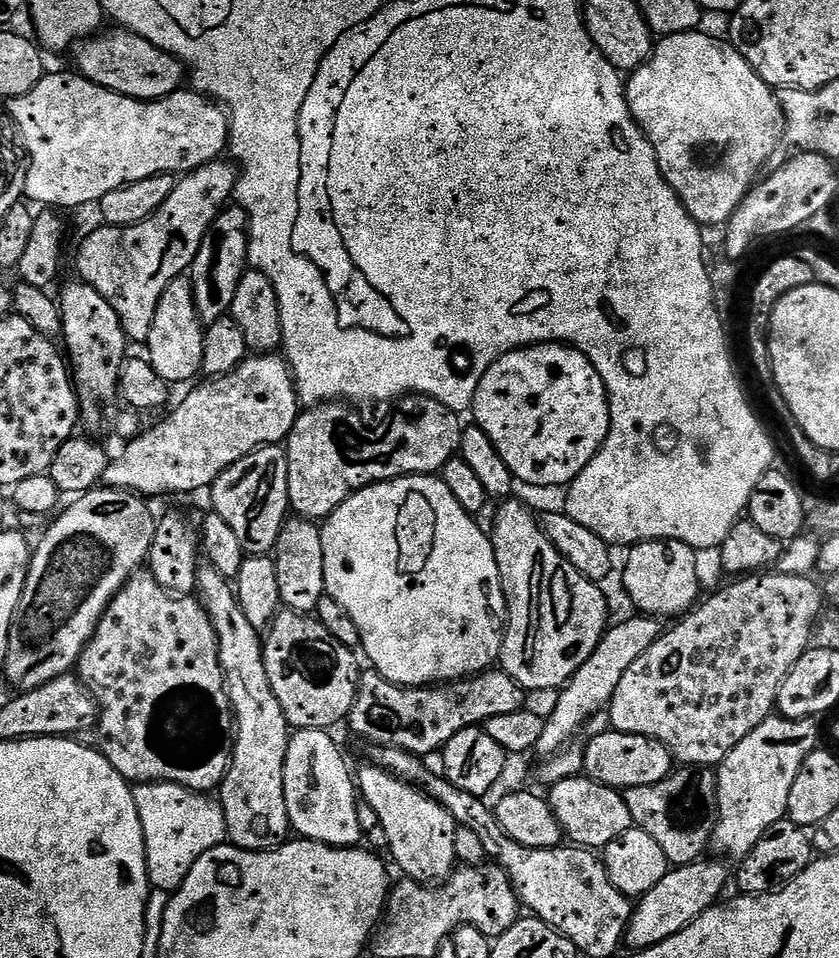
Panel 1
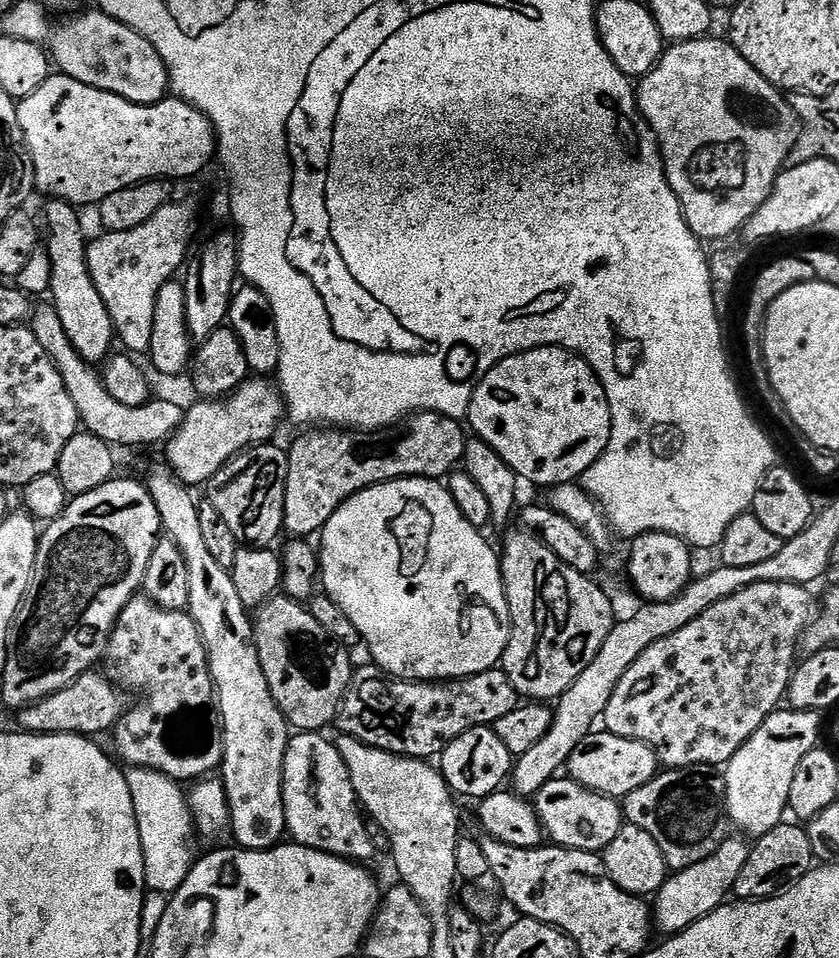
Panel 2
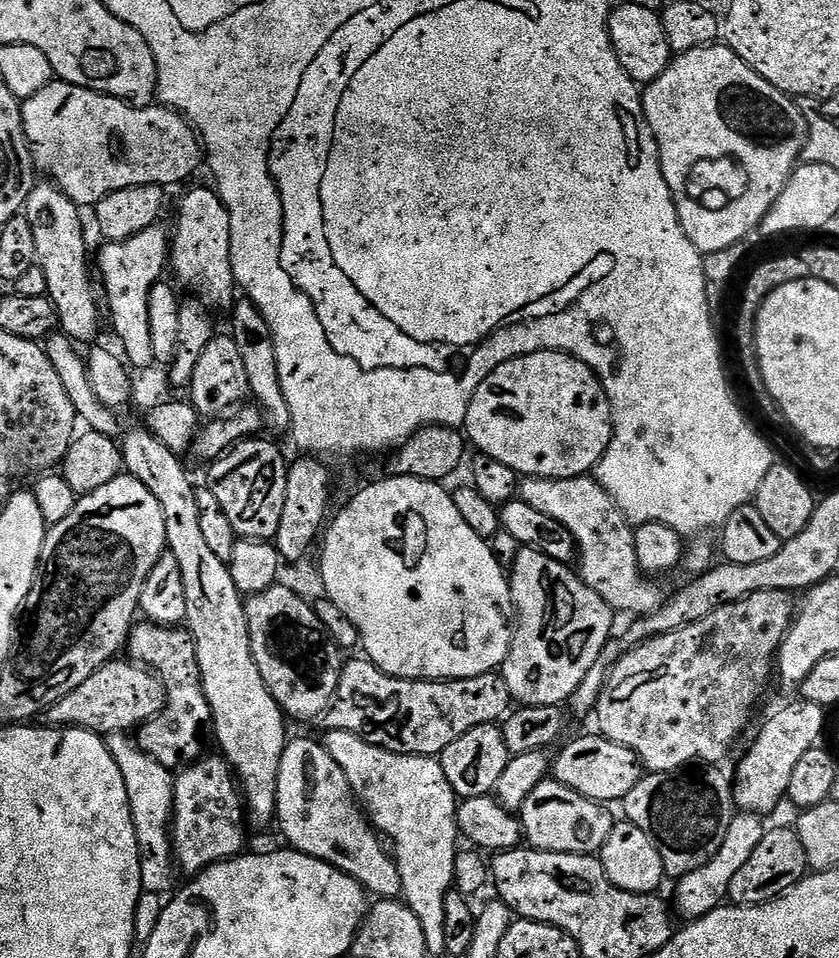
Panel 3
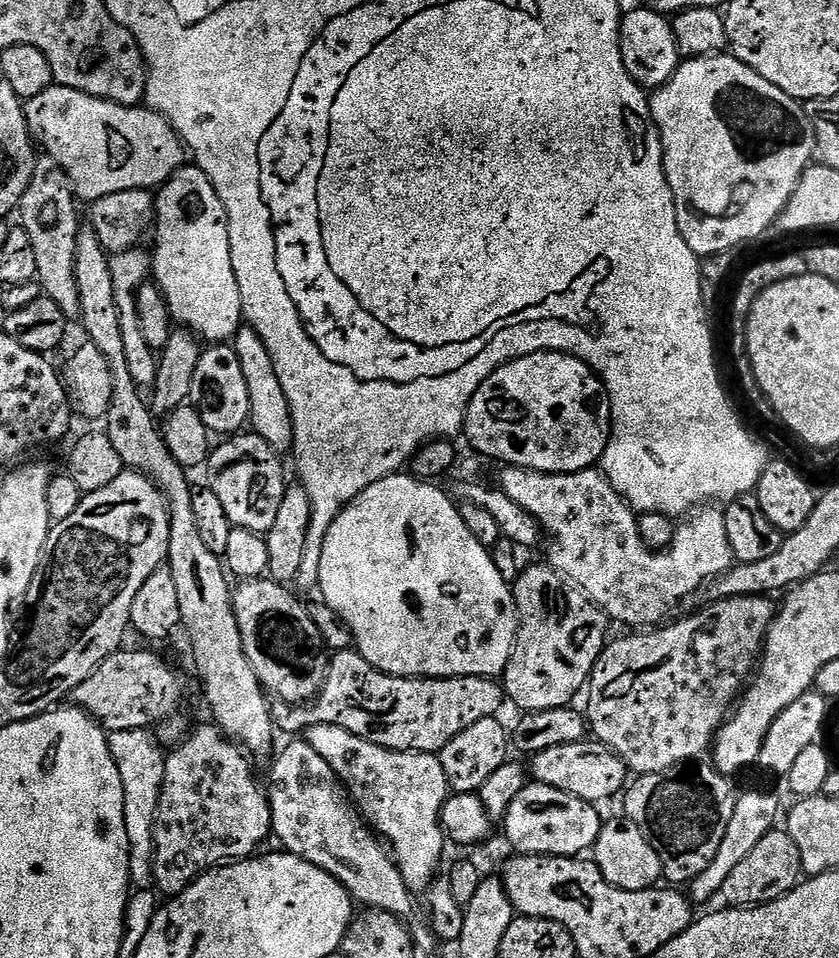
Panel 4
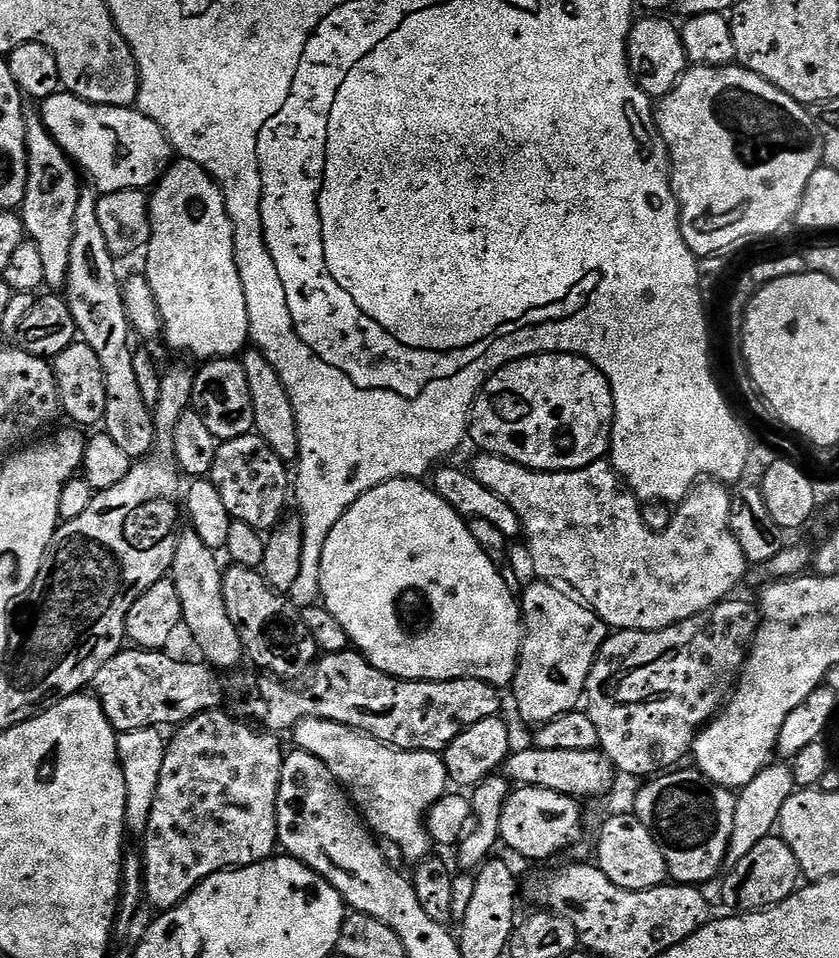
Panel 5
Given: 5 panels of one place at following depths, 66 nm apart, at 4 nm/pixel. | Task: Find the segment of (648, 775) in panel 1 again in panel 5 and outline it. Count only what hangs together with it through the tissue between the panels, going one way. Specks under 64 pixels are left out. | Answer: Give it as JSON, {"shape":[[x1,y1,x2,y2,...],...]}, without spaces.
{"shape":[[527,746,519,752,513,751,504,761,503,775,513,785,526,788,554,790,558,794,585,798,584,796,604,796,618,779,616,767,599,750,542,750]]}

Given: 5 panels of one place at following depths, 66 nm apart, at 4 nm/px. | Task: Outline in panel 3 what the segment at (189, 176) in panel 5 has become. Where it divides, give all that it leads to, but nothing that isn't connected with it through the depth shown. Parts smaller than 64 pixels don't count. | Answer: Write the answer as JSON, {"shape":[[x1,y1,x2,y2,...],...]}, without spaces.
{"shape":[[192,188,180,200,180,209,176,212,176,232,170,236,170,268,188,288,193,288,202,300,209,305,228,304,234,300,232,291,237,291,236,279,232,277,232,259,230,258,230,214,220,200,219,192,208,188]]}

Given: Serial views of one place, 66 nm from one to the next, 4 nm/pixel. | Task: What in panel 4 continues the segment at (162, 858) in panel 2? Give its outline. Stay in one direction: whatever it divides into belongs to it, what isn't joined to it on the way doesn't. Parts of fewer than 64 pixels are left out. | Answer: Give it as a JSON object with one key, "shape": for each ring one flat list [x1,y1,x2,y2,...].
{"shape":[[147,728,118,730,111,733,108,745,110,754,118,766,118,774,122,774,126,834,130,838,130,858,132,859,132,883,137,889,148,890,153,887,156,879,154,830,156,829,156,812,160,809,160,795,164,785,166,752,157,733]]}

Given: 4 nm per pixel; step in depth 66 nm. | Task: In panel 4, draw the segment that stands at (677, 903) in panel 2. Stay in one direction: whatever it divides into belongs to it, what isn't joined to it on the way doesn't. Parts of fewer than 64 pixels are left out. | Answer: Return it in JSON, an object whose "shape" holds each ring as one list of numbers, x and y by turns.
{"shape":[[741,791,736,798,734,806,734,818,730,818,730,826,726,830,726,838,722,838,722,850,714,862,698,878,694,878,690,885,690,899,693,905,700,906,707,900,712,900,723,893,726,882,734,870,738,870,738,865,750,855,750,850,766,838,768,832,777,827,776,815,780,812,780,800,772,792,744,792]]}

